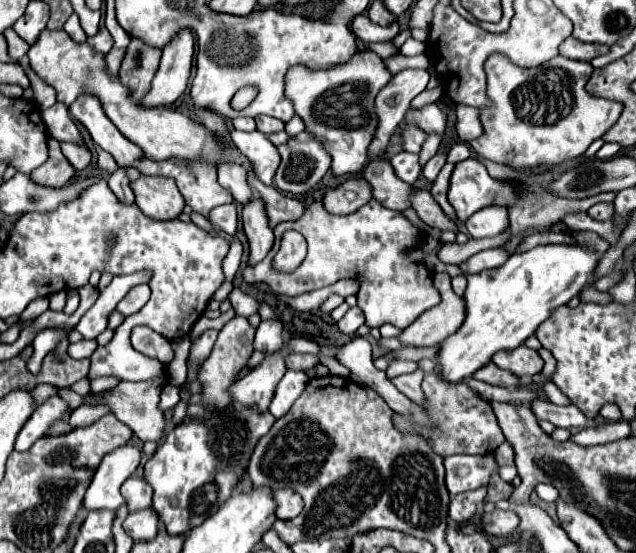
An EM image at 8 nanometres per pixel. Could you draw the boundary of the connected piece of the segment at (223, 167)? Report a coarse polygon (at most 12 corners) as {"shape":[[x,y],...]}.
{"shape":[[223,159],[219,183],[245,205],[253,191],[241,163]]}

